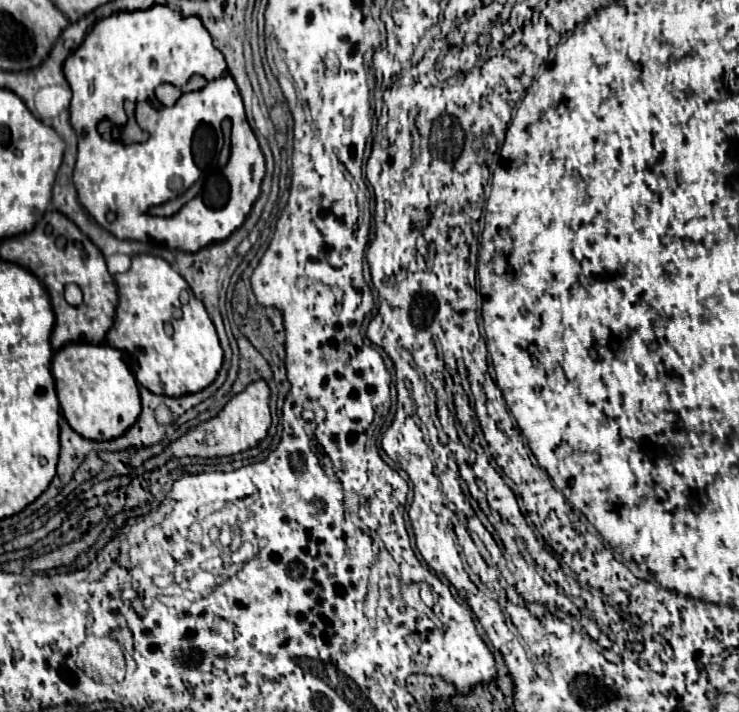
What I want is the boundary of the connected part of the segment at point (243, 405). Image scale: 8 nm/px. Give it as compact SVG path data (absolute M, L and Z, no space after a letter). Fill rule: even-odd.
M264 379L250 383L242 393L238 393L236 397L232 397L228 401L228 405L218 413L216 419L206 421L202 425L198 425L196 429L190 429L184 437L180 437L178 441L170 443L164 453L160 457L154 457L148 461L148 469L156 469L162 467L166 461L174 459L174 457L230 457L242 451L248 451L252 447L256 447L260 441L266 439L268 429L272 425L272 415L270 415L270 387Z

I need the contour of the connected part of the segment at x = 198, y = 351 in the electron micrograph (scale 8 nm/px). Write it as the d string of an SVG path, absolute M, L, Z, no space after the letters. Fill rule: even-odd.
M136 255L132 257L130 271L114 275L114 281L120 295L120 303L116 309L114 325L108 331L106 343L110 347L120 349L126 355L136 381L148 391L168 397L192 395L214 383L224 361L224 351L220 347L214 323L208 317L204 305L192 295L188 283L170 267L170 263L152 255Z

